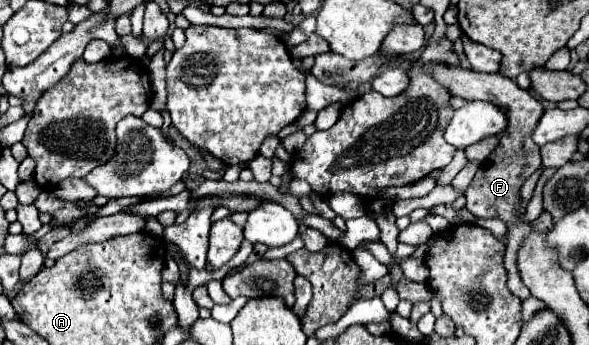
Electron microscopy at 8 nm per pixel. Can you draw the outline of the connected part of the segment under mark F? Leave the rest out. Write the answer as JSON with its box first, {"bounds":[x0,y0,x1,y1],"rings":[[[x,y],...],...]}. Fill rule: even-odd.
{"bounds":[426,63,542,299],"rings":[[[426,63],[426,71],[430,71],[438,83],[442,83],[452,95],[458,95],[462,99],[480,99],[490,101],[494,105],[508,107],[508,131],[502,135],[498,147],[490,153],[490,157],[480,165],[474,181],[466,189],[466,207],[476,217],[496,217],[504,221],[508,227],[508,241],[506,241],[506,255],[504,255],[504,267],[508,271],[508,289],[520,297],[526,299],[530,295],[528,287],[522,283],[522,277],[518,275],[516,267],[516,253],[518,247],[522,247],[522,239],[530,235],[532,227],[524,219],[524,215],[518,211],[520,201],[520,189],[524,181],[540,167],[540,147],[530,139],[532,129],[536,127],[542,105],[538,99],[534,99],[528,91],[520,89],[512,79],[502,77],[500,73],[476,73],[472,69],[462,69],[460,65],[444,65],[444,63]]]}

